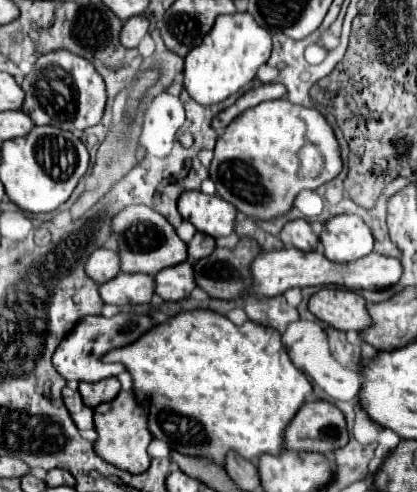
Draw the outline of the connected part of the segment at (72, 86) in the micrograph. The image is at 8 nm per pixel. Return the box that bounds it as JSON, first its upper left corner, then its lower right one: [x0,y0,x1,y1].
[23,50,105,132]

